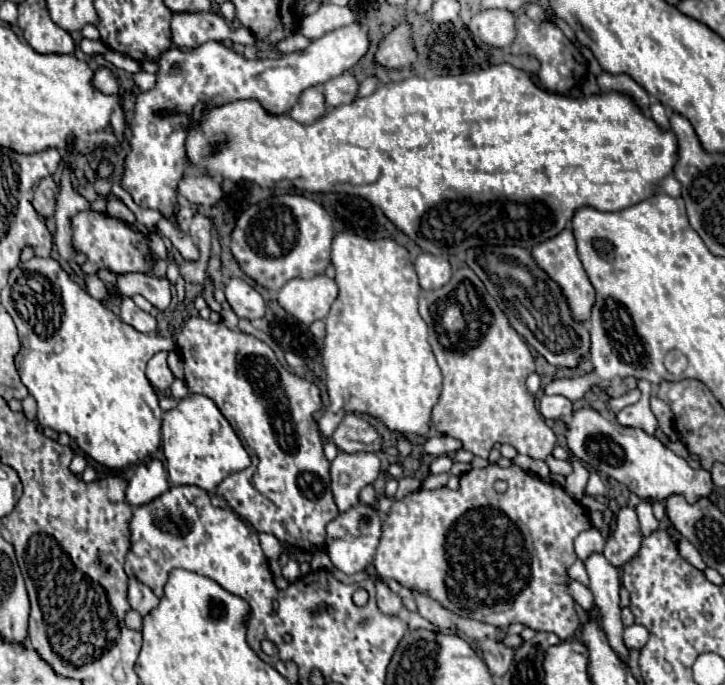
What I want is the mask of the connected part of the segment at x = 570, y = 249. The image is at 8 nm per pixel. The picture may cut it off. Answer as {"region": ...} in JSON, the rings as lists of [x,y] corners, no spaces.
{"region":[[[567,228],[565,232],[561,232],[561,236],[555,236],[553,240],[547,240],[545,244],[537,244],[533,248],[533,258],[537,262],[537,266],[553,280],[559,284],[567,306],[571,310],[571,316],[575,322],[587,322],[591,316],[591,310],[595,306],[595,288],[589,282],[589,276],[585,274],[581,260],[577,258],[577,244],[573,238],[573,232]]]}

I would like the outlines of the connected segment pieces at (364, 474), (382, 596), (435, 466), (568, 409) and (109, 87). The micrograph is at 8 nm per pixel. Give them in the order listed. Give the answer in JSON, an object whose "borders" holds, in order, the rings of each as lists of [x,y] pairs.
{"borders":[[[[341,452],[331,462],[331,490],[341,512],[359,502],[359,490],[381,472],[381,462],[373,452]]],[[[375,580],[375,586],[377,586],[377,606],[379,606],[379,610],[387,616],[395,616],[403,608],[401,596],[391,592],[381,580]]],[[[439,456],[431,462],[431,474],[441,474],[441,472],[449,472],[453,466],[451,456]]],[[[543,396],[539,402],[539,410],[549,420],[559,420],[563,416],[573,414],[573,404],[565,396]]],[[[99,68],[93,76],[93,84],[95,88],[99,88],[105,94],[119,94],[119,80],[113,76],[111,70],[107,68]]]]}

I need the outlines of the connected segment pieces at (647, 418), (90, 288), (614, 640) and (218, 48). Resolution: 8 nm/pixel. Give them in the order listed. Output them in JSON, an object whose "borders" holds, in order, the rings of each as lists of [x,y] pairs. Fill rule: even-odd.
{"borders":[[[[637,380],[637,388],[643,392],[641,400],[633,406],[625,406],[621,412],[617,412],[617,422],[627,428],[641,428],[647,434],[653,434],[657,428],[657,420],[649,408],[651,398],[651,384],[647,380]]],[[[83,276],[83,280],[85,280],[85,288],[87,288],[87,292],[93,296],[93,298],[97,298],[97,300],[101,300],[101,298],[105,298],[107,296],[107,290],[105,290],[105,284],[99,280],[99,276]]],[[[593,552],[587,558],[585,568],[591,580],[589,590],[593,592],[595,606],[601,608],[601,622],[605,634],[609,636],[609,644],[627,662],[629,650],[621,640],[623,624],[621,624],[621,608],[619,608],[619,588],[621,588],[619,570],[601,552]]],[[[359,22],[331,30],[313,40],[309,48],[285,54],[279,60],[247,60],[223,42],[207,42],[193,52],[171,48],[157,62],[159,74],[155,88],[137,96],[131,150],[125,158],[123,188],[139,206],[161,210],[167,218],[171,218],[177,206],[177,182],[189,164],[185,156],[187,128],[201,116],[205,106],[255,98],[265,106],[265,110],[285,114],[293,108],[297,96],[305,88],[319,86],[353,68],[367,54],[367,50],[369,34]],[[173,66],[179,66],[181,72],[171,74]]]]}

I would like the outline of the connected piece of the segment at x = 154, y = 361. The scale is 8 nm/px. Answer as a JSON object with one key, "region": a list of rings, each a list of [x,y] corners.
{"region":[[[157,352],[149,360],[149,364],[147,364],[147,376],[149,376],[149,382],[157,390],[167,390],[171,386],[171,382],[175,378],[173,378],[173,372],[169,370],[169,366],[167,366],[167,352]]]}

